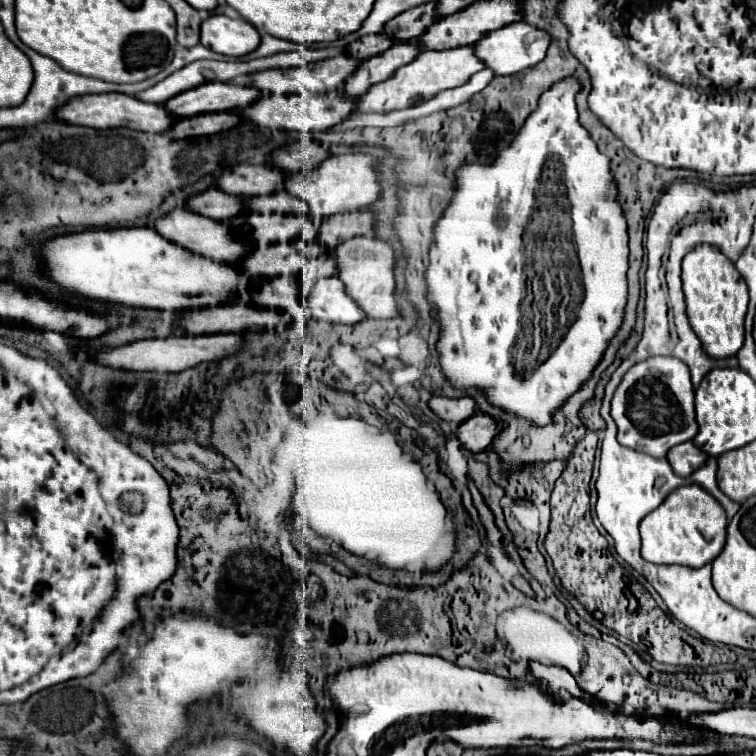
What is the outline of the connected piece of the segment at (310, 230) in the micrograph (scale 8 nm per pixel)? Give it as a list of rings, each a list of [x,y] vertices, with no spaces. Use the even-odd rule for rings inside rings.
[[[303,217],[303,229],[299,231],[299,237],[307,239],[307,241],[315,241],[317,237],[317,227],[313,225],[313,221],[309,217]]]

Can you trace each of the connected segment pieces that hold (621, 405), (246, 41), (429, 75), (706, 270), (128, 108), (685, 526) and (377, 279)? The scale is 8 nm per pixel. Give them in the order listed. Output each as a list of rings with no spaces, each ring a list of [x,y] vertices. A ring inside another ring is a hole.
[[[649,357],[633,365],[621,379],[613,401],[611,417],[617,423],[617,439],[621,445],[665,457],[667,451],[679,443],[691,441],[697,433],[695,423],[695,389],[689,367],[679,357]]]
[[[211,15],[201,23],[201,43],[215,53],[241,57],[259,47],[259,33],[245,19]]]
[[[457,47],[457,49],[443,49],[443,51],[421,51],[409,65],[403,65],[393,73],[393,77],[375,83],[363,97],[361,97],[361,109],[359,113],[387,113],[395,109],[413,107],[421,101],[427,101],[429,97],[435,97],[437,93],[445,89],[453,89],[469,81],[469,77],[487,65],[475,55],[475,47]]]
[[[697,245],[683,259],[683,293],[687,303],[687,319],[699,337],[705,353],[715,359],[733,357],[743,345],[743,319],[747,313],[747,285],[721,251],[711,245]]]
[[[99,93],[99,95],[75,97],[67,105],[63,105],[55,113],[55,117],[63,123],[75,123],[75,125],[85,125],[85,127],[95,127],[95,129],[129,127],[129,129],[149,131],[149,133],[165,133],[177,121],[177,117],[173,117],[163,105],[147,103],[147,101],[141,101],[141,99],[125,95],[125,93]]]
[[[699,485],[675,489],[663,505],[641,521],[641,557],[655,565],[703,567],[725,547],[727,515],[725,509]]]
[[[357,237],[353,241],[343,241],[333,255],[341,261],[339,279],[345,283],[347,293],[365,309],[365,313],[381,313],[381,319],[393,319],[393,314],[399,317],[399,305],[395,301],[395,253],[387,241],[373,239],[373,237]]]

